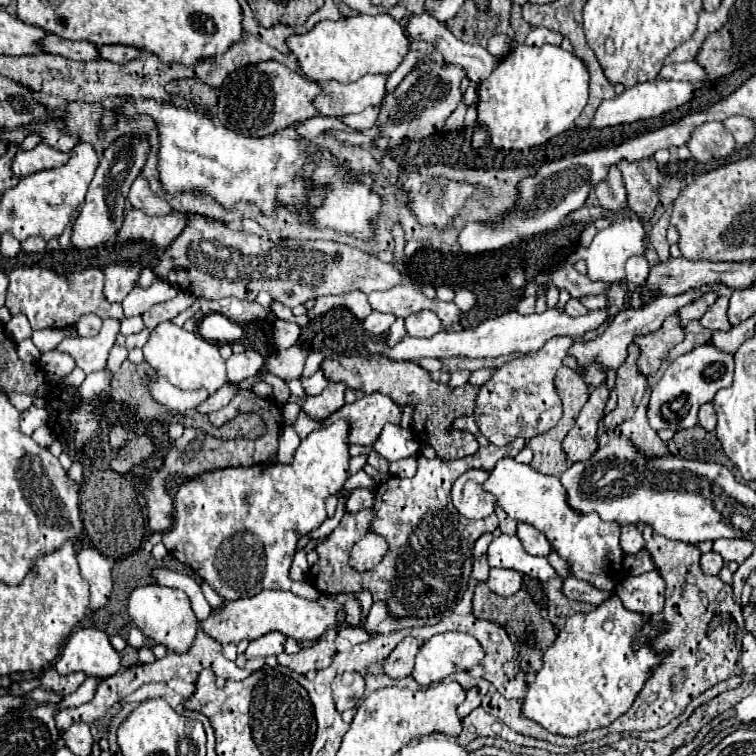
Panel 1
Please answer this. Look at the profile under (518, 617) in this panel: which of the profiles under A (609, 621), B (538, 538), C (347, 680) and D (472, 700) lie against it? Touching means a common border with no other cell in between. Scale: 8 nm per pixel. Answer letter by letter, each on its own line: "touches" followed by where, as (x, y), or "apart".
A: touches (542, 659)
B: apart
C: apart
D: apart

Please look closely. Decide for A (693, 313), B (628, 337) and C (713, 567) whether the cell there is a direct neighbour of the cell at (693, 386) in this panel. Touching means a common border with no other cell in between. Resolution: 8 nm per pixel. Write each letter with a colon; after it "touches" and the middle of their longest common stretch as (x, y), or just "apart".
A: apart
B: apart
C: apart

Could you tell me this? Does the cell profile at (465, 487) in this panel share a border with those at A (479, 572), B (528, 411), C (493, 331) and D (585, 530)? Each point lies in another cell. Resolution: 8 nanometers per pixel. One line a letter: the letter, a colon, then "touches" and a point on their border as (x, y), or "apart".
A: apart
B: apart
C: apart
D: touches (489, 491)

